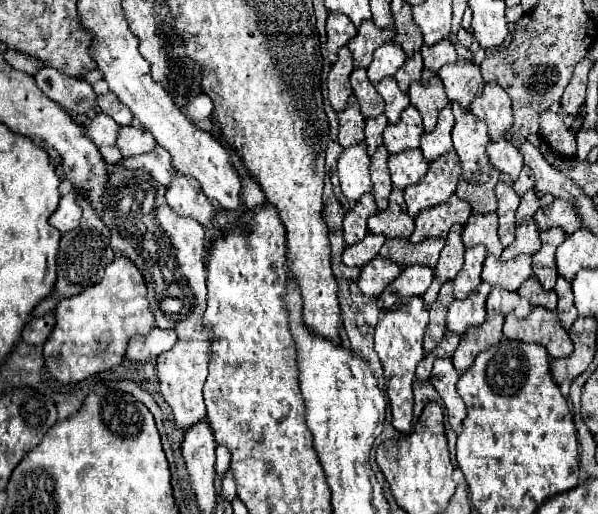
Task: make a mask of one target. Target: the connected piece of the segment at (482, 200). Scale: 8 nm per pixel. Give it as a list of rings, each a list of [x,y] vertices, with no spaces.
[[[494,169],[494,175],[484,184],[470,184],[460,180],[456,186],[456,194],[466,200],[472,206],[472,212],[494,212],[497,210],[497,198],[495,195],[495,185],[500,178],[500,171]]]

